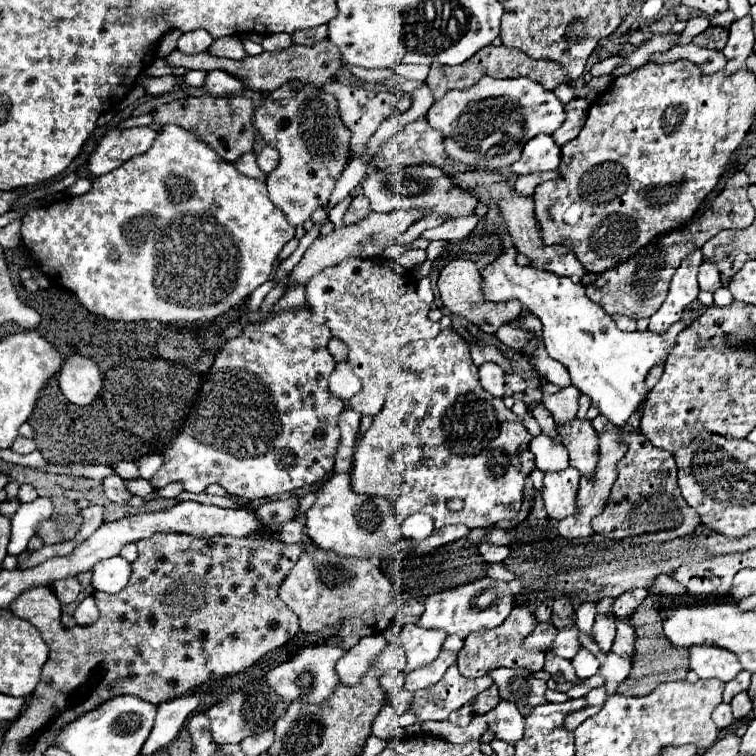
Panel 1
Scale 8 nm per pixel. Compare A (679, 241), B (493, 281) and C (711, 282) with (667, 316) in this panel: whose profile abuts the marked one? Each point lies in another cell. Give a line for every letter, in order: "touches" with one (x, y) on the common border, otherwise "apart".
A: touches (671, 280)
B: touches (666, 329)
C: touches (697, 276)

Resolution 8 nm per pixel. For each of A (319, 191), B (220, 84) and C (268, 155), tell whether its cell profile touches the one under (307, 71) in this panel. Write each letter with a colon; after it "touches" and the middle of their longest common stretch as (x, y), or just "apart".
A: touches (299, 81)
B: touches (230, 73)
C: apart

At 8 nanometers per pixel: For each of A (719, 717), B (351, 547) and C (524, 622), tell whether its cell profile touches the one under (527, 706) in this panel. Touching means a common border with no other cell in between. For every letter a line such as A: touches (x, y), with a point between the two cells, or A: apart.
A: apart
B: apart
C: touches (511, 667)

